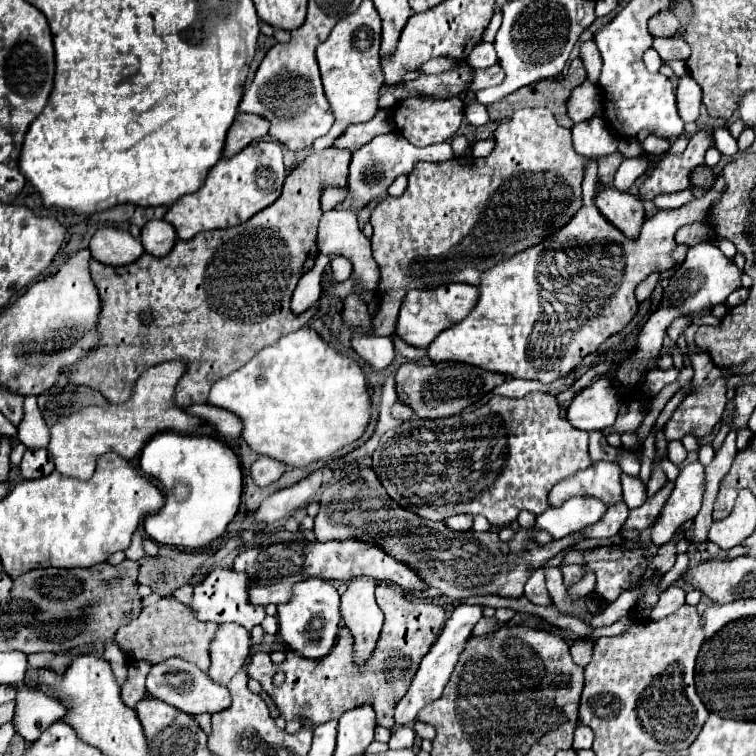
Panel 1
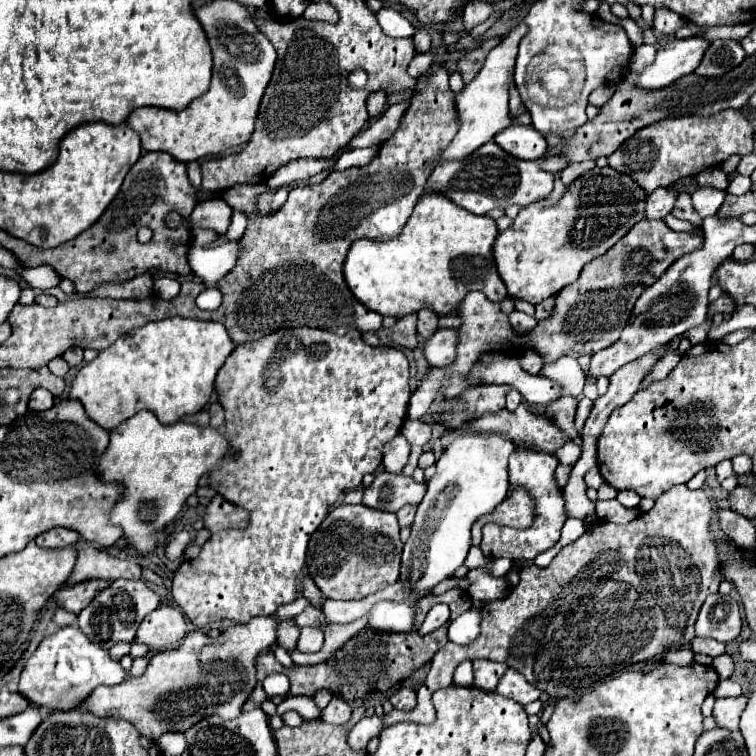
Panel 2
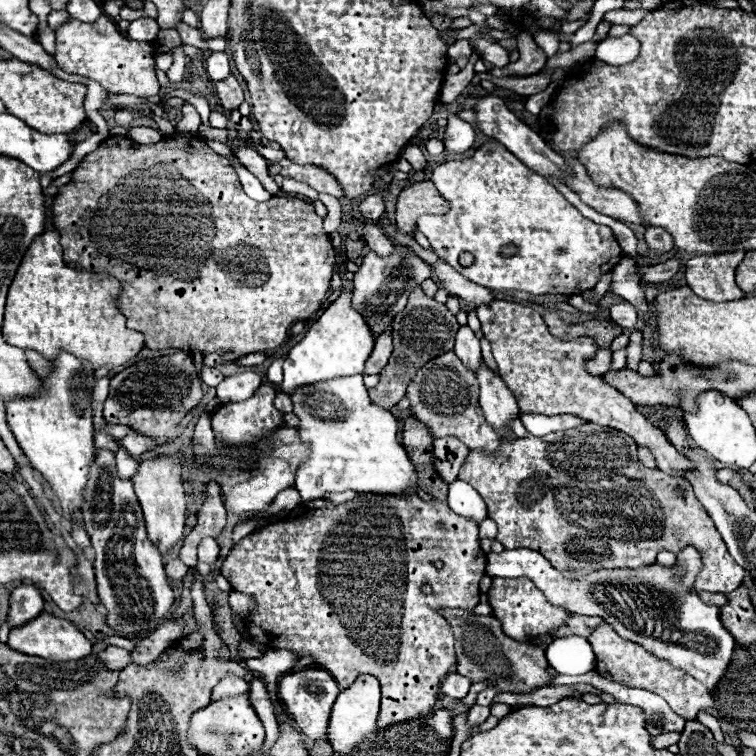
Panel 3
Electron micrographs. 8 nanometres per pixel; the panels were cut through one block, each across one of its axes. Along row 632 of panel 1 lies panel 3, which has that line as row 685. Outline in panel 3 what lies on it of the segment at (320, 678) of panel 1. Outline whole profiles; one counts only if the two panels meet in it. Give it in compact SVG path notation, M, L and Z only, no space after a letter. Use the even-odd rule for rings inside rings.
M410 416L404 424L402 430L402 446L408 452L410 462L414 464L416 472L418 472L418 490L424 490L426 494L432 496L430 502L424 502L418 492L410 492L406 496L380 496L380 494L372 494L372 492L362 492L358 498L344 502L344 504L334 504L330 500L312 500L312 502L300 502L294 510L288 512L288 516L282 522L276 524L268 524L264 528L260 528L254 534L248 534L246 538L242 538L232 552L226 556L226 560L222 562L222 574L228 578L228 582L232 584L232 588L236 592L248 594L254 598L256 606L254 610L244 616L244 626L252 638L252 642L264 644L266 648L272 650L290 650L294 652L298 658L310 656L318 668L324 666L322 670L330 672L332 678L338 682L338 686L348 688L360 674L370 674L374 678L380 680L382 686L382 706L380 706L380 716L378 716L378 728L386 730L392 724L400 724L400 722L410 722L410 720L418 720L426 714L432 712L434 704L436 704L436 696L440 690L440 680L444 680L448 676L450 666L456 664L456 654L454 654L454 634L452 628L448 624L446 618L442 618L440 614L436 614L438 608L464 608L464 610L474 610L474 606L480 602L480 590L478 584L484 576L486 570L486 554L480 548L480 538L478 538L478 526L472 520L466 520L458 514L454 514L448 508L446 502L446 494L448 494L448 484L442 482L442 478L434 472L432 468L432 442L434 438L428 434L424 424L418 424L418 420L414 420L414 416ZM438 522L444 524L444 528L438 526ZM442 560L444 568L436 570L434 562ZM422 584L430 584L432 592L430 594L422 594Z

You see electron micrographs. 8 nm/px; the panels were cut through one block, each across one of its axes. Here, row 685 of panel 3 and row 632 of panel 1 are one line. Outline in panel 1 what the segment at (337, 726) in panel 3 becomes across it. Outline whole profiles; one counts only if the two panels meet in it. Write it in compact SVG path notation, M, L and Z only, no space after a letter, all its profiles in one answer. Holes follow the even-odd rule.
M358 576L358 578L350 580L348 590L340 598L340 616L354 636L354 658L360 664L372 654L384 621L384 615L374 600L374 590L376 590L376 580L370 580L366 576Z

